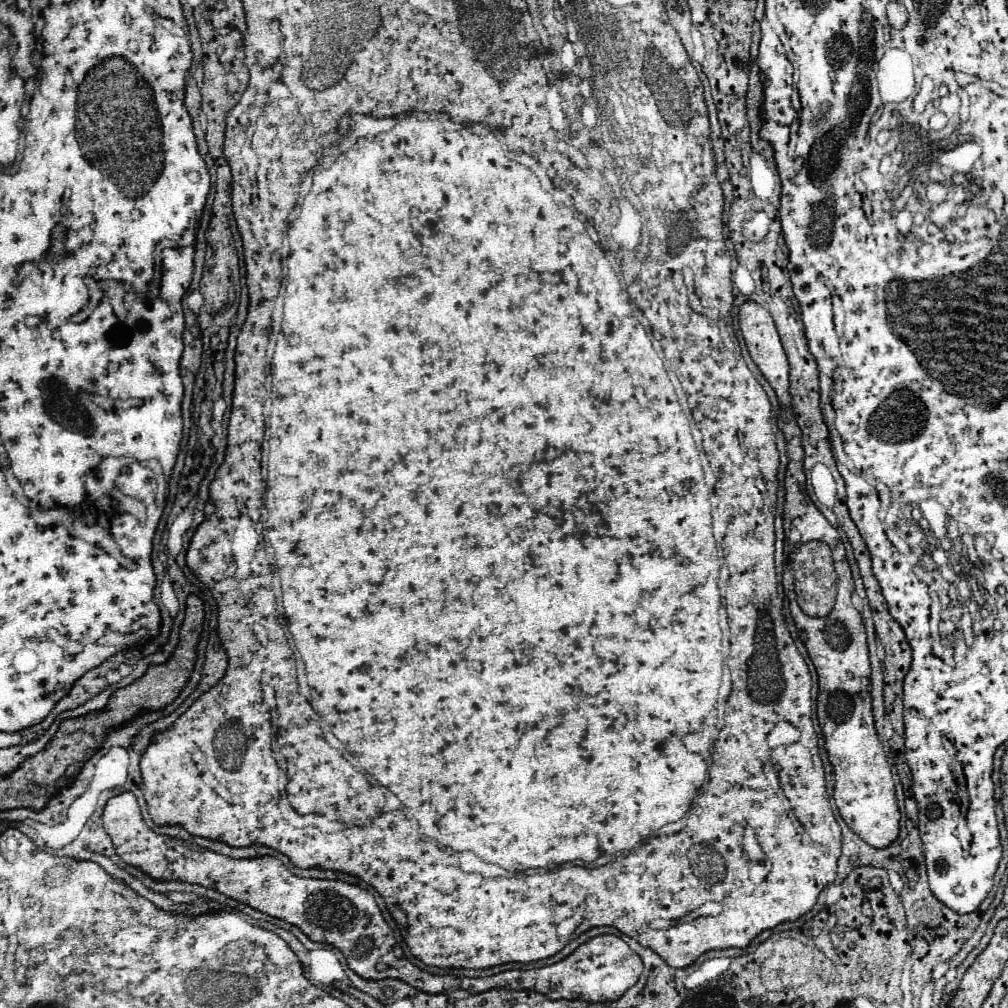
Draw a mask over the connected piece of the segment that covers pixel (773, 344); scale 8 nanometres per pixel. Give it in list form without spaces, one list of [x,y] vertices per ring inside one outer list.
[[[743,302],[739,308],[739,326],[741,326],[743,338],[745,338],[745,344],[747,344],[747,350],[753,362],[759,366],[761,374],[767,378],[771,388],[777,392],[781,406],[791,406],[791,396],[787,392],[789,390],[789,362],[785,358],[785,350],[781,348],[781,340],[777,336],[777,328],[775,328],[771,314],[755,302]]]

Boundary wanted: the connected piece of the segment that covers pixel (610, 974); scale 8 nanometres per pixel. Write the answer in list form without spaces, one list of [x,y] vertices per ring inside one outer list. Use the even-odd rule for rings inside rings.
[[[603,934],[581,944],[573,954],[563,958],[557,964],[541,966],[535,970],[507,970],[495,976],[489,976],[491,988],[509,988],[509,990],[535,990],[545,994],[551,1000],[585,1000],[585,1002],[613,1002],[623,996],[641,976],[643,962],[641,958],[613,934]]]

